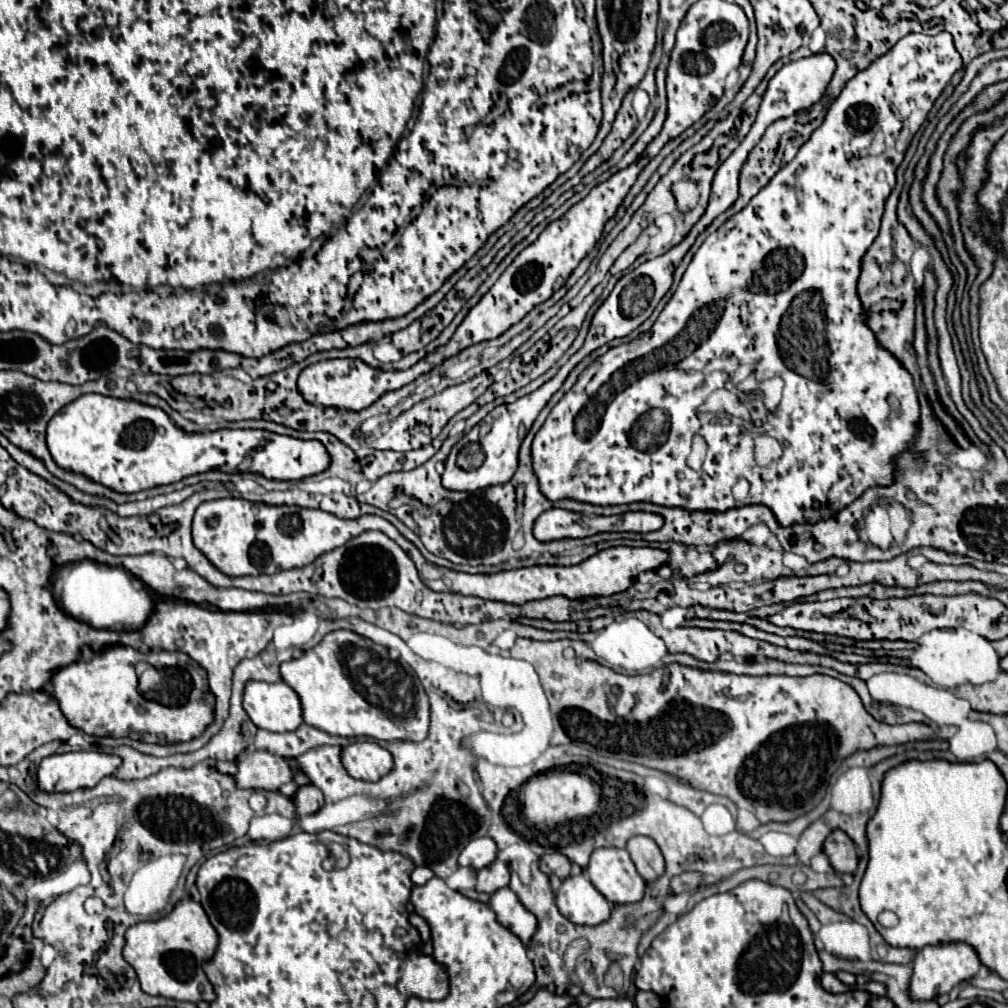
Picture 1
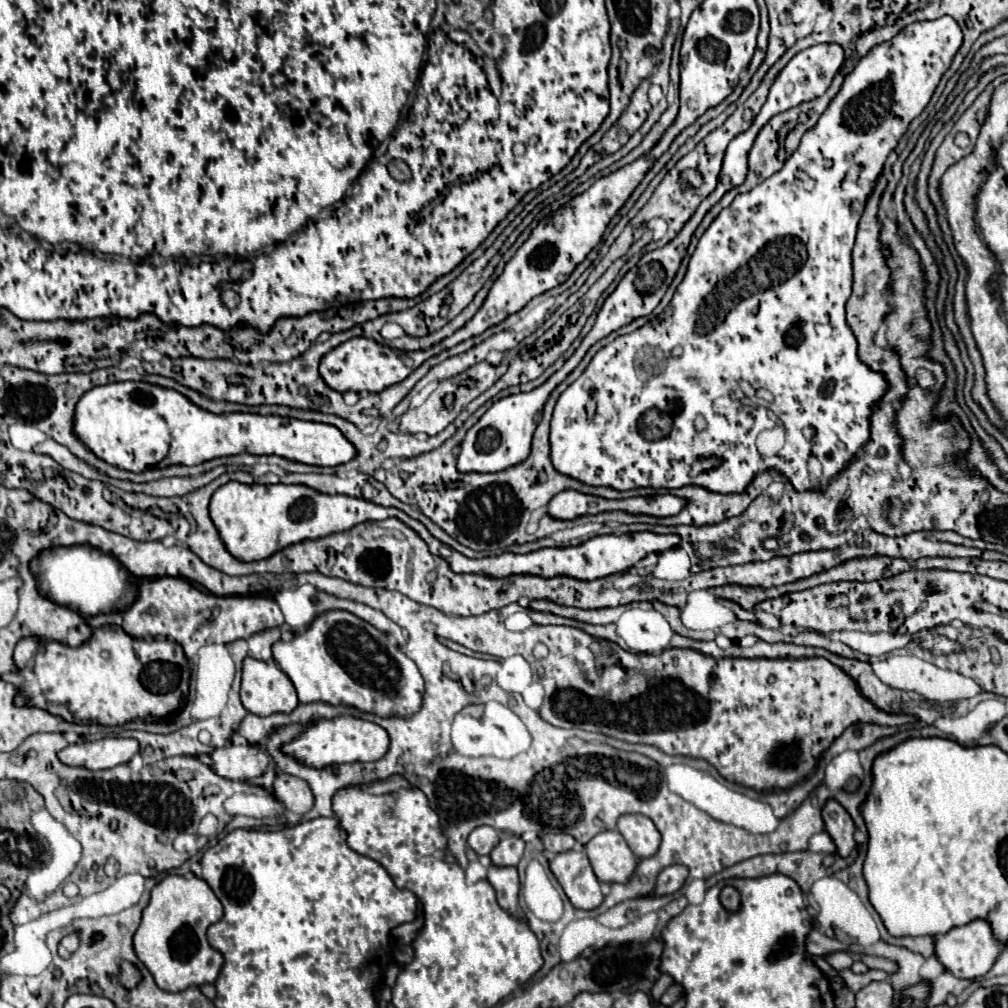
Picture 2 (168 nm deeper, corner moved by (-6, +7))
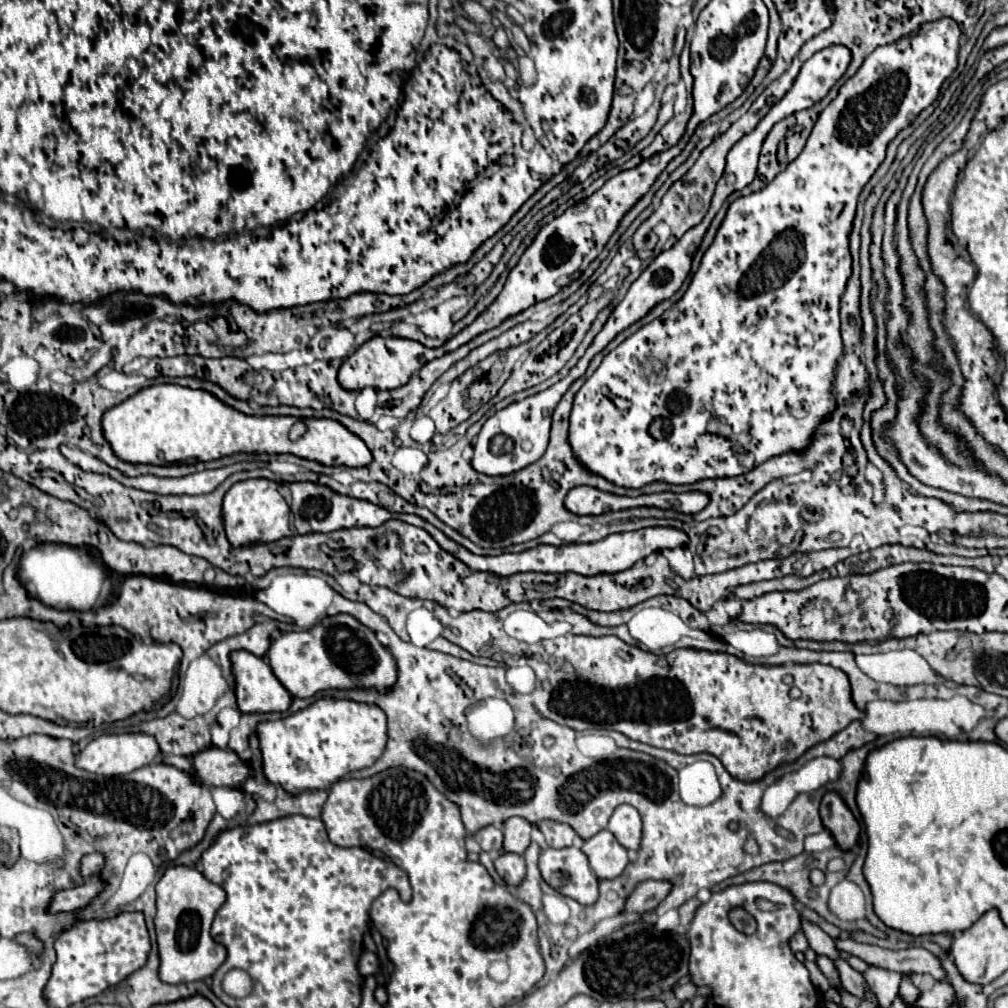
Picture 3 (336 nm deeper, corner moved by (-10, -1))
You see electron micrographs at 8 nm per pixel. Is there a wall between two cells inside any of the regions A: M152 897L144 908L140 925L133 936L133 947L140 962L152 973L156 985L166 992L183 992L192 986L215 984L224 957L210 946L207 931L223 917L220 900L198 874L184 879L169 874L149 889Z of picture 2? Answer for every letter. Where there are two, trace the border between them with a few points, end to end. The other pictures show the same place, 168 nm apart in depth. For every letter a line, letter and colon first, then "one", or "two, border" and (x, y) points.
A: one

